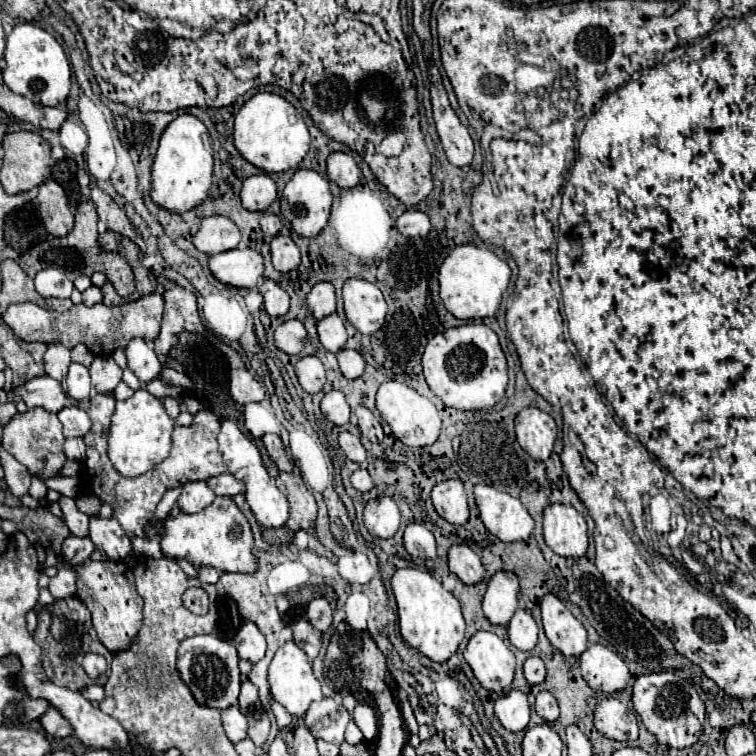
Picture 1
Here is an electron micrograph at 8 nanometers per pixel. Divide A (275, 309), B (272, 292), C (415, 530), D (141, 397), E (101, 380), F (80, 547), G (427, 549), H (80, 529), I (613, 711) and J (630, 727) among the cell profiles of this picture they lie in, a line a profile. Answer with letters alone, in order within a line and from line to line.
A B
C G
D
E
F
H
I J

